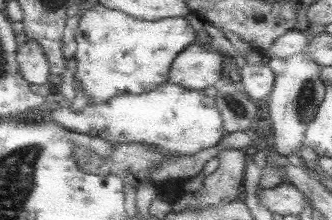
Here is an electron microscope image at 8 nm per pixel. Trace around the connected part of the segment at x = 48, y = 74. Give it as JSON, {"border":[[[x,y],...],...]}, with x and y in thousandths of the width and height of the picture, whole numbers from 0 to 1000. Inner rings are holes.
{"border":[[[84,177],[54,241],[54,277],[60,277],[60,314],[66,341],[78,350],[78,368],[102,377],[102,386],[151,386],[157,377],[157,286],[127,214],[127,195]]]}

